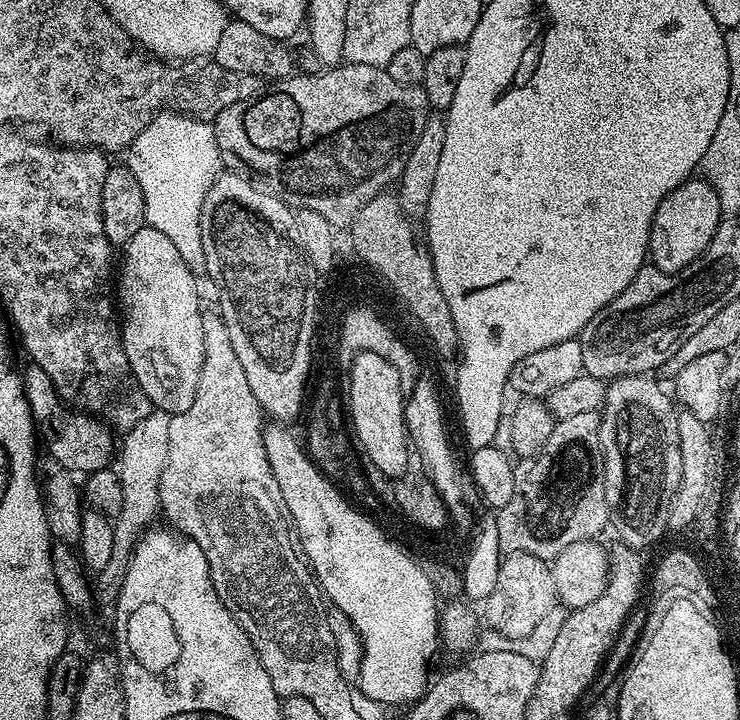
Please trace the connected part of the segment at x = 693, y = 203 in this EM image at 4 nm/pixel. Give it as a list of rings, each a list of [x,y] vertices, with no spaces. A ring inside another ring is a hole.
[[[690,178],[660,200],[650,226],[648,256],[663,272],[677,272],[694,262],[710,246],[722,219],[720,199],[703,178]]]

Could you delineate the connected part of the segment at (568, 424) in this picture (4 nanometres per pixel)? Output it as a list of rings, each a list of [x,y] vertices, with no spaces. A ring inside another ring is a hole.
[[[600,412],[557,420],[550,439],[537,456],[525,456],[515,461],[514,498],[510,498],[510,502],[499,508],[494,516],[501,553],[525,552],[550,562],[562,554],[566,546],[599,537],[599,532],[609,527],[608,503],[604,500],[604,462],[600,458],[592,460],[593,450],[599,447],[599,429]]]

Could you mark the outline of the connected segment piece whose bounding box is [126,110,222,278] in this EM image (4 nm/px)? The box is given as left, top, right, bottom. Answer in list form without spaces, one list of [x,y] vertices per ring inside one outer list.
[[[178,112],[155,113],[152,121],[134,138],[134,142],[126,150],[126,167],[134,178],[138,178],[138,186],[142,186],[142,198],[146,198],[146,214],[144,223],[149,228],[166,234],[170,242],[174,242],[174,247],[178,249],[178,254],[186,266],[198,278],[206,273],[206,253],[202,250],[202,226],[200,225],[200,215],[202,214],[202,202],[210,190],[210,186],[216,181],[217,176],[222,171],[220,159],[222,153],[216,141],[216,129],[209,121],[196,120],[192,116],[182,116]]]

